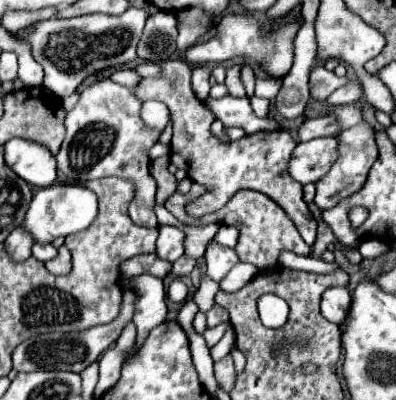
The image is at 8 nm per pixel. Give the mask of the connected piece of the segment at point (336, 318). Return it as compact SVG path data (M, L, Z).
M329 288L323 292L323 298L321 298L321 314L329 322L341 326L341 322L347 316L349 304L351 304L351 296L347 288Z

